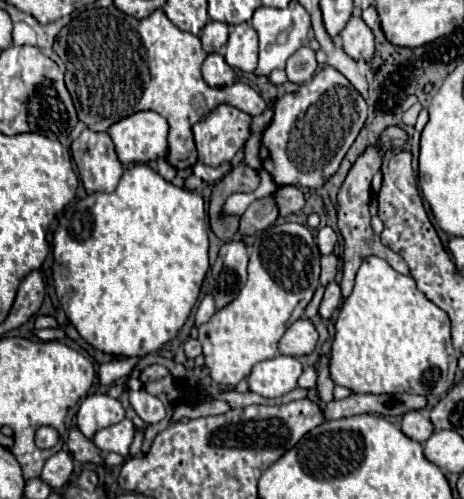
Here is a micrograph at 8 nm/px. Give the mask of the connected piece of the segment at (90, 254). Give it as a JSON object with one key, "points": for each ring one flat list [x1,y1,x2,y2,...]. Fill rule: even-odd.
{"points":[[147,164,127,168,115,192,95,192,65,208,53,236,53,282,61,308,81,338,95,350,143,358,173,342,185,326,209,270,209,216,197,192,163,180]]}

